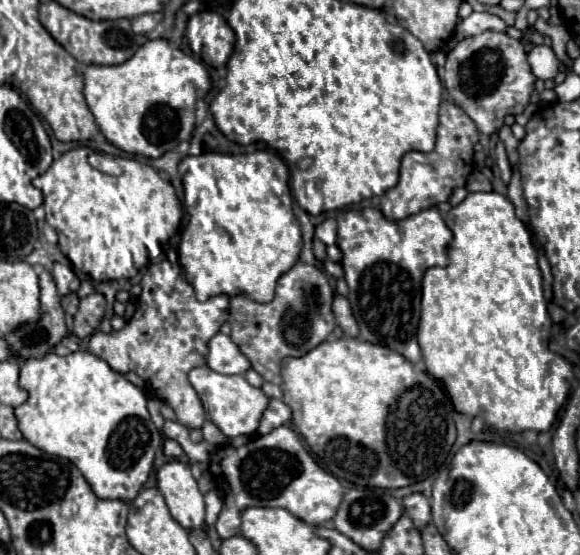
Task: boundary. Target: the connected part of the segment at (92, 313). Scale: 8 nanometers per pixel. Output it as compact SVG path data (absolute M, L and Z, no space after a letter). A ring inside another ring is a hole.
M93 292L85 298L81 298L79 310L77 310L75 322L73 322L73 334L79 338L91 336L97 330L103 314L105 314L105 296L103 294Z

